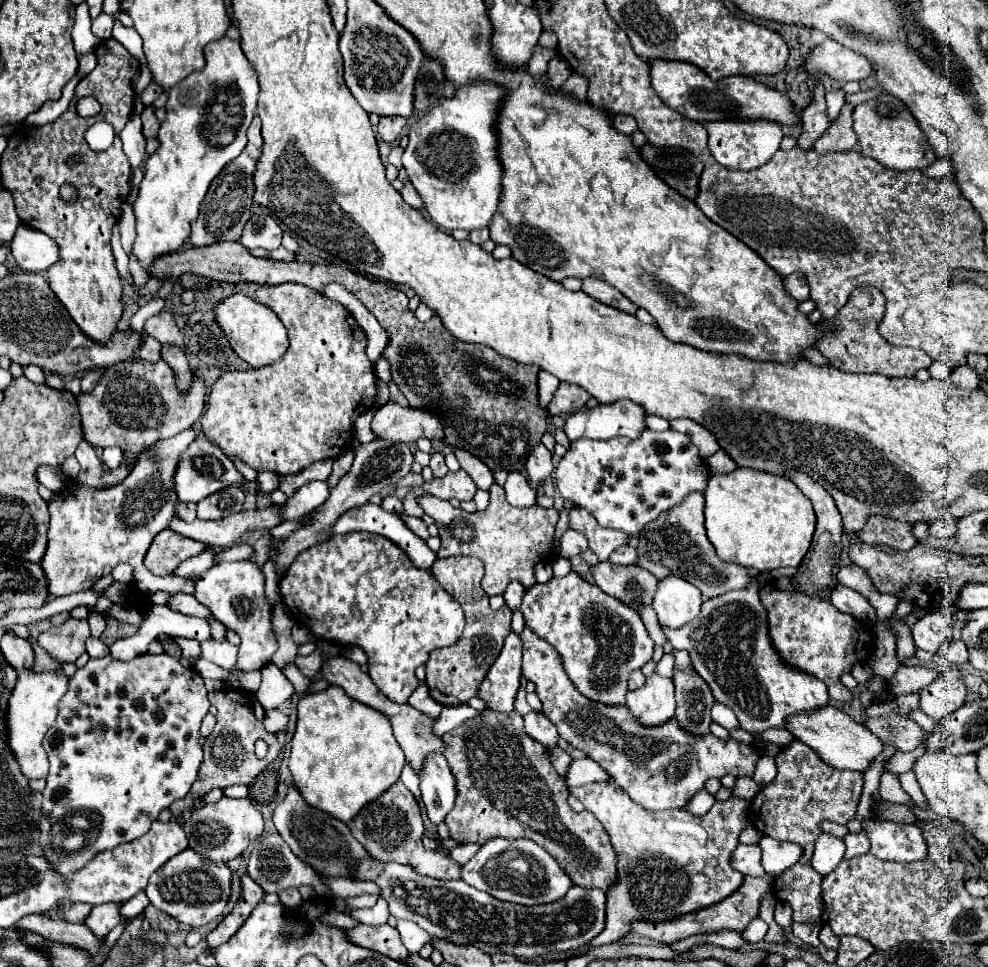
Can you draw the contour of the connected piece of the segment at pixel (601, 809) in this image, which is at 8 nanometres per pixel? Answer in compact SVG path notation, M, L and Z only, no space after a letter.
M612 781L570 787L568 791L582 801L586 811L596 815L618 853L618 885L608 893L606 929L592 945L618 941L636 919L666 921L706 909L742 887L744 875L730 867L730 855L738 845L740 831L750 825L748 801L732 795L728 801L716 801L706 815L696 817L678 809L646 811Z

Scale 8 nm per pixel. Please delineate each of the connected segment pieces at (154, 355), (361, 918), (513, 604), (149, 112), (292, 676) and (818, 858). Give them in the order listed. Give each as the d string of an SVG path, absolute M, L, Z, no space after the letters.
M146 334L146 337L142 340L142 347L138 350L136 355L132 355L130 360L134 359L155 359L161 360L161 348L162 345L159 341L152 336Z
M380 897L372 909L354 909L354 911L350 911L350 917L356 919L358 923L382 925L388 919L388 903Z
M512 581L512 585L508 585L508 589L504 593L506 607L510 611L518 611L520 609L520 603L522 603L522 597L524 597L524 587L518 581Z
M152 105L144 107L144 111L142 111L140 117L142 117L142 123L144 123L144 129L142 129L144 137L156 137L158 129L160 129L160 121L154 115L154 107Z
M290 665L290 667L286 667L284 669L284 675L292 681L292 685L294 685L294 689L296 689L296 693L300 693L300 695L304 695L304 693L308 693L308 689L310 689L310 685L312 685L312 681L308 679L308 677L304 677L294 665Z
M822 833L816 839L816 847L814 847L814 855L812 855L812 867L820 875L828 875L842 859L844 859L844 841L830 835L830 833Z

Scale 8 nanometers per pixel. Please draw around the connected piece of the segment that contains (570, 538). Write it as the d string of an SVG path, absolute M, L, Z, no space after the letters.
M568 529L562 535L562 541L560 541L560 555L562 557L570 559L574 555L580 555L586 549L588 549L588 541L582 533L576 533L574 529Z

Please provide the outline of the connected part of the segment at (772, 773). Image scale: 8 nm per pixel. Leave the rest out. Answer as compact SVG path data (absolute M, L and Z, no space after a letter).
M760 757L756 763L756 771L754 771L754 783L758 787L766 787L768 783L772 783L776 777L776 765L774 765L774 757Z

